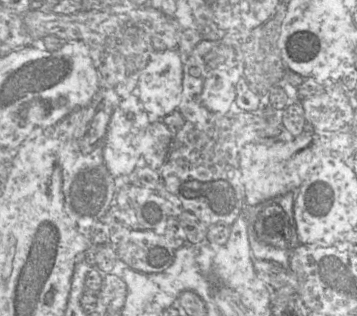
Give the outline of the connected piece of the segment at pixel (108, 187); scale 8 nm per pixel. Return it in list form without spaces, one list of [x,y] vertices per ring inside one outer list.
[[[101,87],[89,105],[74,110],[49,130],[56,142],[65,211],[85,237],[89,237],[95,222],[115,204],[119,189],[119,180],[110,174],[105,164],[103,150],[112,113],[120,100],[113,89]]]

